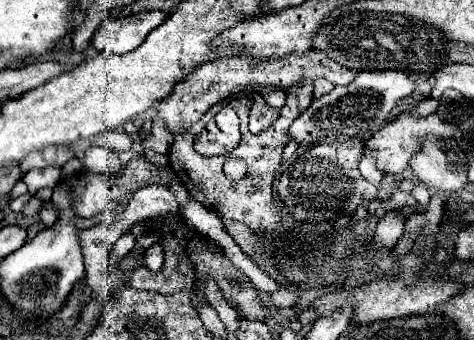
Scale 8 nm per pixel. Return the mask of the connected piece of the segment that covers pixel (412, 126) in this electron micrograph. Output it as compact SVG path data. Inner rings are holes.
M404 113L404 115L396 117L394 121L390 121L384 129L376 131L370 139L364 141L364 155L376 157L376 167L380 169L380 173L404 173L410 167L408 161L412 159L412 155L420 151L420 145L426 135L438 135L442 139L448 139L448 137L454 137L456 131L458 131L456 121L446 121L436 113L432 113L428 117Z

